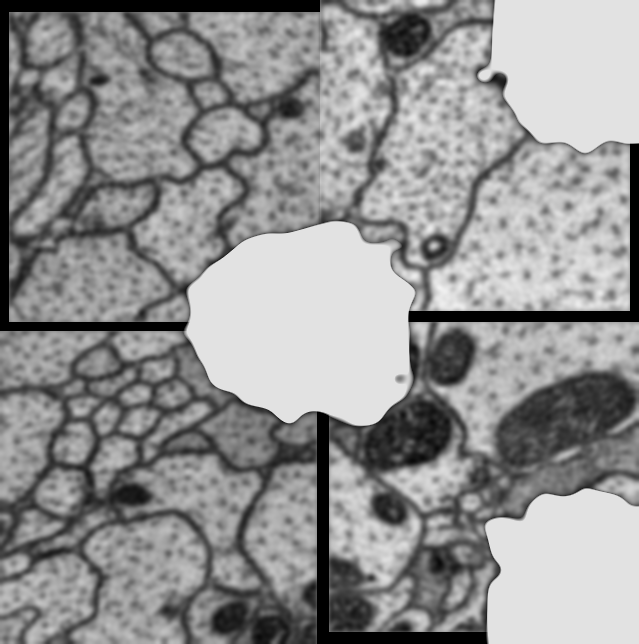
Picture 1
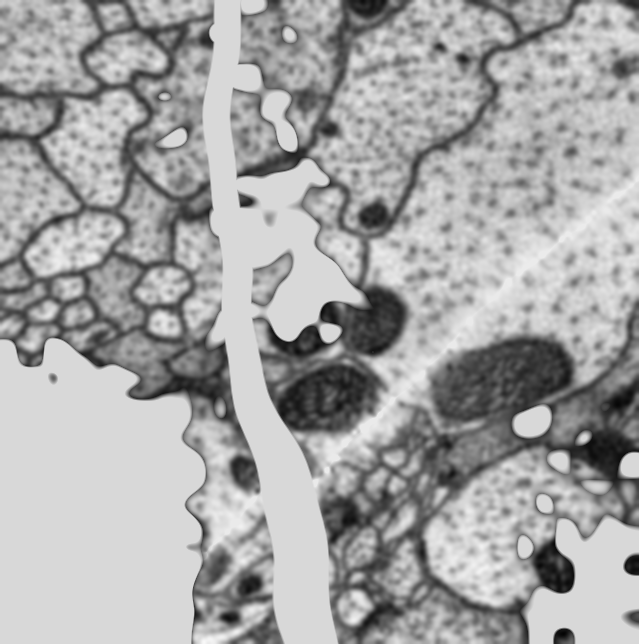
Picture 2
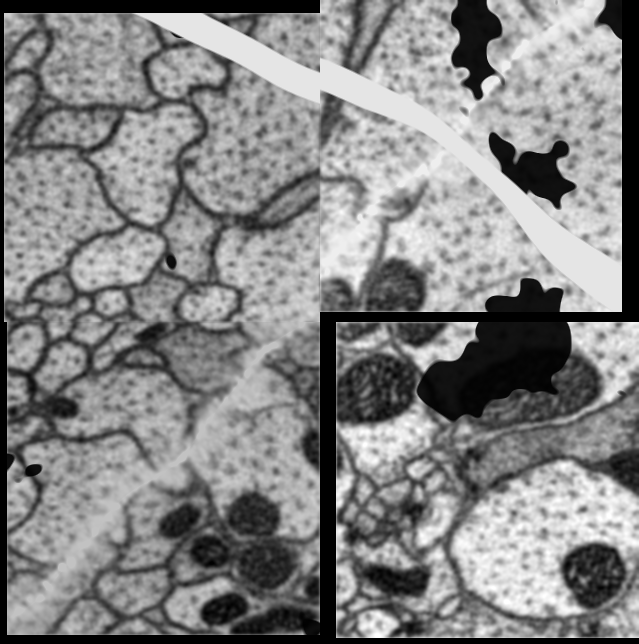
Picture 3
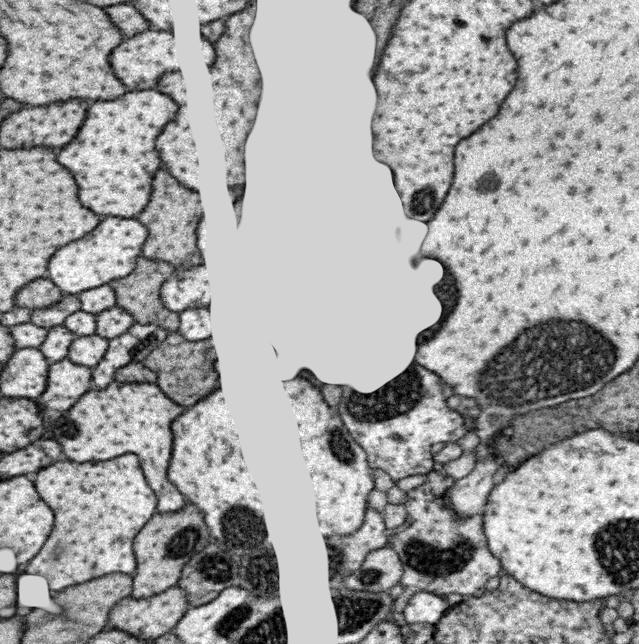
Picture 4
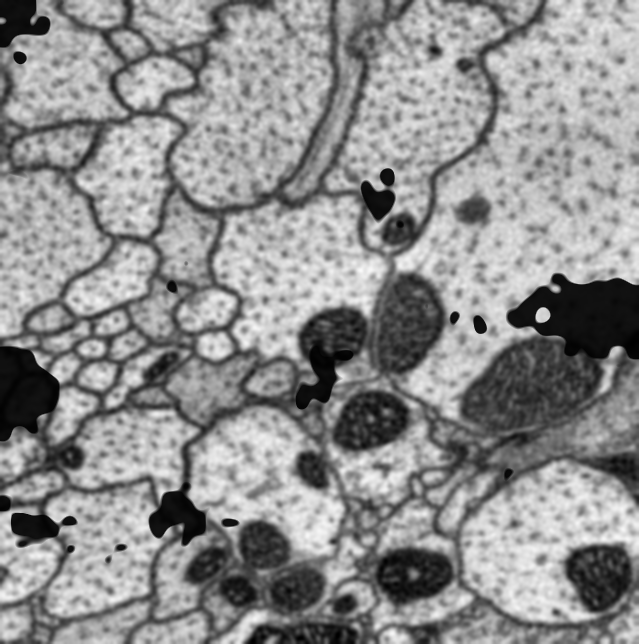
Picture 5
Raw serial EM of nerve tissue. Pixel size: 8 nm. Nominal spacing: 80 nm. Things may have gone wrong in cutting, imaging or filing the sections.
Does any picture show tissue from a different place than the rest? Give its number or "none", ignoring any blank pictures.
none

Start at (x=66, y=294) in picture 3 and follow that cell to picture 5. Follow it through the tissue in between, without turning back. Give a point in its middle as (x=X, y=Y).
(x=53, y=319)

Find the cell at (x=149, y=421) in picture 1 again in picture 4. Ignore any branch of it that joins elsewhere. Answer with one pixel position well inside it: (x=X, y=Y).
(x=88, y=350)

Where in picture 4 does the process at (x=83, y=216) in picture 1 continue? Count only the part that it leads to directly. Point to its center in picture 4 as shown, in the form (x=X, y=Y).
(x=56, y=125)

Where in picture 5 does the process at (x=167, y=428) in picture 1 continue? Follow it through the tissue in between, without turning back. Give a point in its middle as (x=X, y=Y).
(x=152, y=364)

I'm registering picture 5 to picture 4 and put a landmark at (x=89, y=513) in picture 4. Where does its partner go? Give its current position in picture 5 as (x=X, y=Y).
(x=102, y=541)

